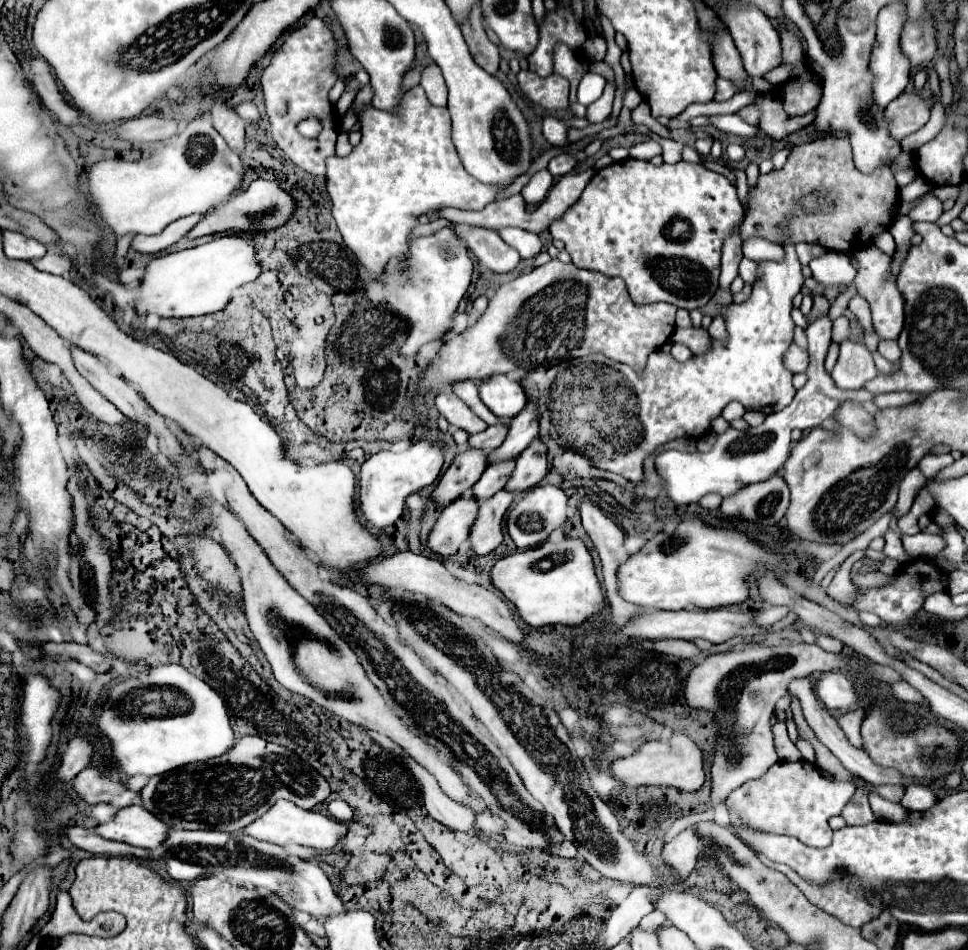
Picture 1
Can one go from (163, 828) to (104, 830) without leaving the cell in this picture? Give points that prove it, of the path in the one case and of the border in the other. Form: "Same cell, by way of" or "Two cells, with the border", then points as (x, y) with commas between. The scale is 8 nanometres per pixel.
Same cell, by way of (119, 829)

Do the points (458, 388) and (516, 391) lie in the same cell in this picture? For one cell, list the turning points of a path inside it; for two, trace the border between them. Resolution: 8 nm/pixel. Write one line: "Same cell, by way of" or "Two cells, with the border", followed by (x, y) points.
Two cells, with the border (478, 387), (478, 394), (481, 398), (481, 401), (483, 401), (483, 403), (498, 418), (500, 418), (500, 420)

